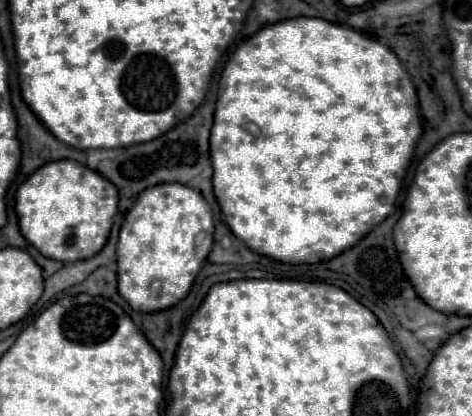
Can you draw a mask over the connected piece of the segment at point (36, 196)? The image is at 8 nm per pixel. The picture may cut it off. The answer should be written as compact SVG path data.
M56 160L40 166L16 192L16 214L22 236L46 258L74 262L98 254L118 212L118 190L102 174L76 160Z

